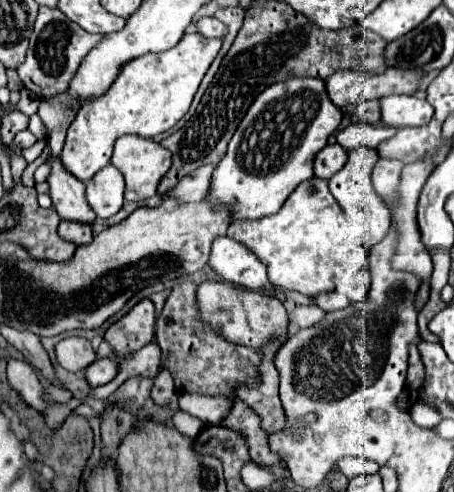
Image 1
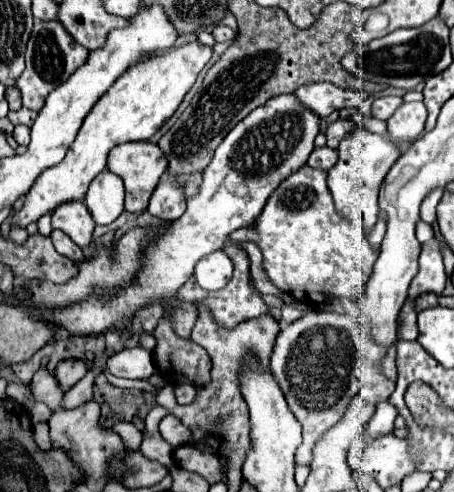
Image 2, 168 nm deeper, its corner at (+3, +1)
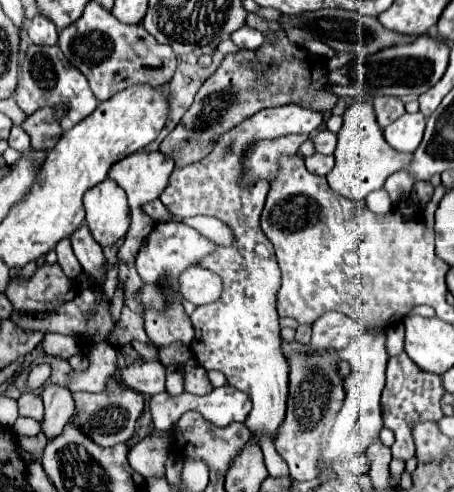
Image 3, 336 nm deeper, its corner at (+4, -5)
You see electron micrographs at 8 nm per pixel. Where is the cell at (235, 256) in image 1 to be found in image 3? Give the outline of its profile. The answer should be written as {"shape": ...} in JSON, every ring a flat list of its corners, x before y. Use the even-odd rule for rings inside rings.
{"shape":[[192,266,180,276,180,290,186,300,202,306,216,302,224,290,224,284,216,272,202,266]]}

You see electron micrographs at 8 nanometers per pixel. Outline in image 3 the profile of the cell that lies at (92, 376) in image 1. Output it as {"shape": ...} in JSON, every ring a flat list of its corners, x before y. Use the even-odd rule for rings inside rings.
{"shape":[[138,360,118,368,118,380,130,390,152,396,164,392,164,366,158,360]]}

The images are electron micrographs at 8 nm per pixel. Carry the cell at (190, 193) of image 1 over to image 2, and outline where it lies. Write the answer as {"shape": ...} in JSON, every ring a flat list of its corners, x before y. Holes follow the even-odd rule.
{"shape":[[163,180,153,192,147,212,165,222,173,222,179,216,183,216,185,212,183,188,175,180]]}

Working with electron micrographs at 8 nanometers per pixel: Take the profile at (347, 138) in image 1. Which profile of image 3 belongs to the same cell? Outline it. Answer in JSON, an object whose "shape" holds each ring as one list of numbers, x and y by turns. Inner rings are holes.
{"shape":[[322,130,314,136,314,144,316,144,316,152,322,154,334,154,336,148,336,134,330,130]]}

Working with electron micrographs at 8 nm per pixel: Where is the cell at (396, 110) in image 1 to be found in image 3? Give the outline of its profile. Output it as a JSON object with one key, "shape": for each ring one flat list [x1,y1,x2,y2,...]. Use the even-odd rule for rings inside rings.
{"shape":[[420,112,404,114,396,122,384,128,384,138,394,150,414,152,422,140,424,126,426,126,426,118]]}

